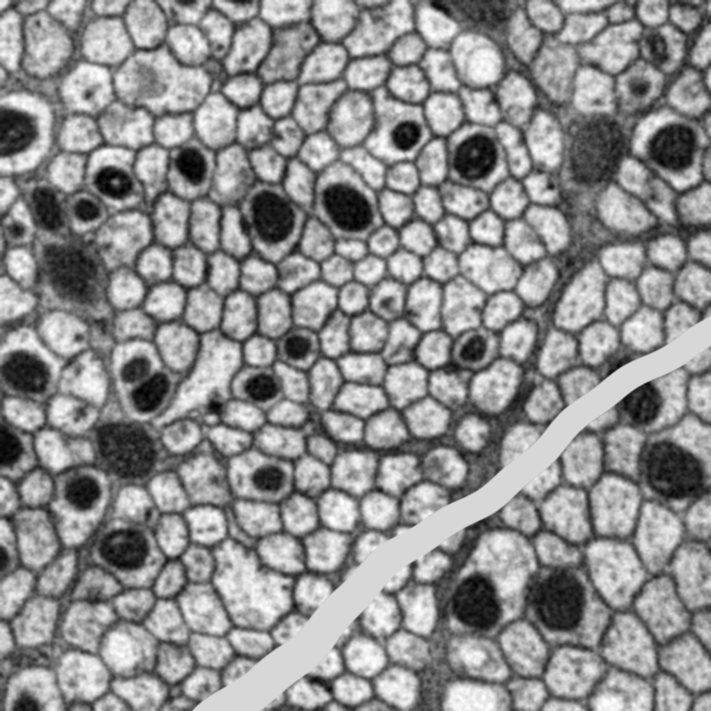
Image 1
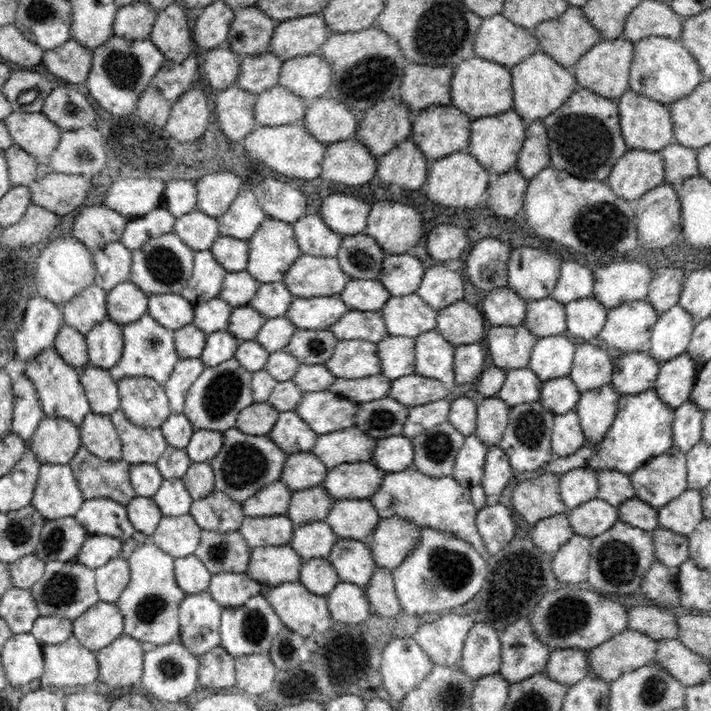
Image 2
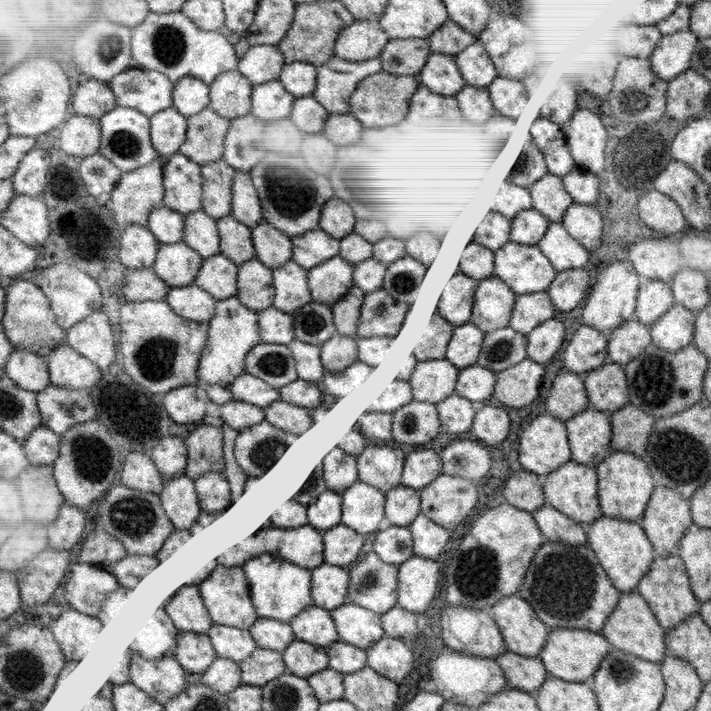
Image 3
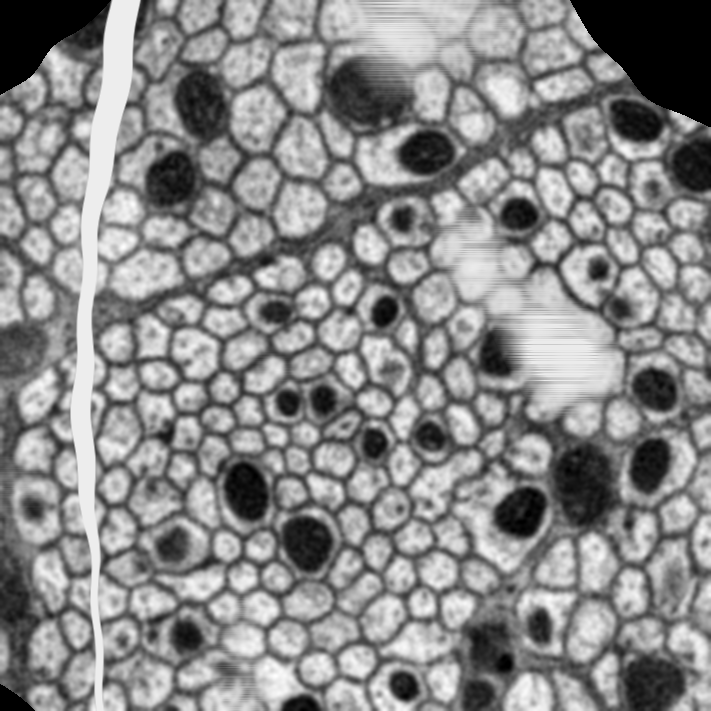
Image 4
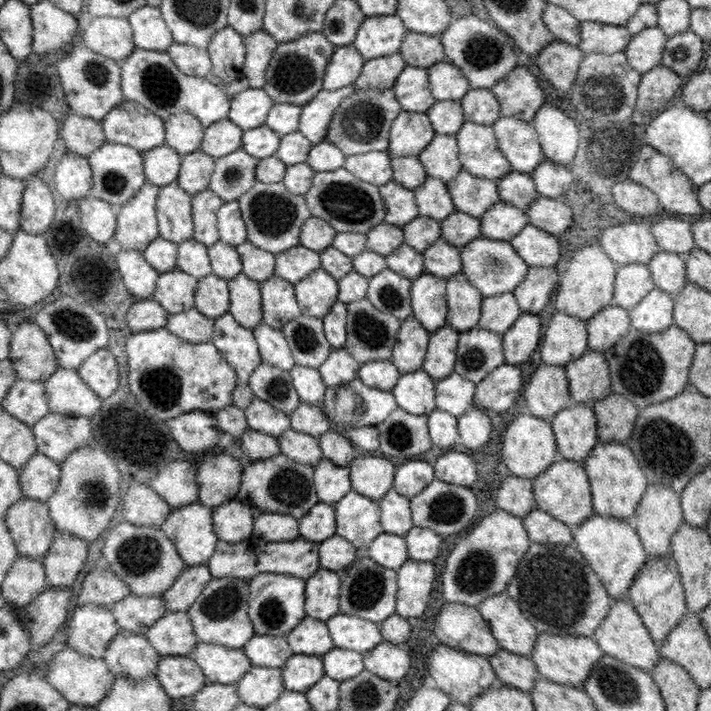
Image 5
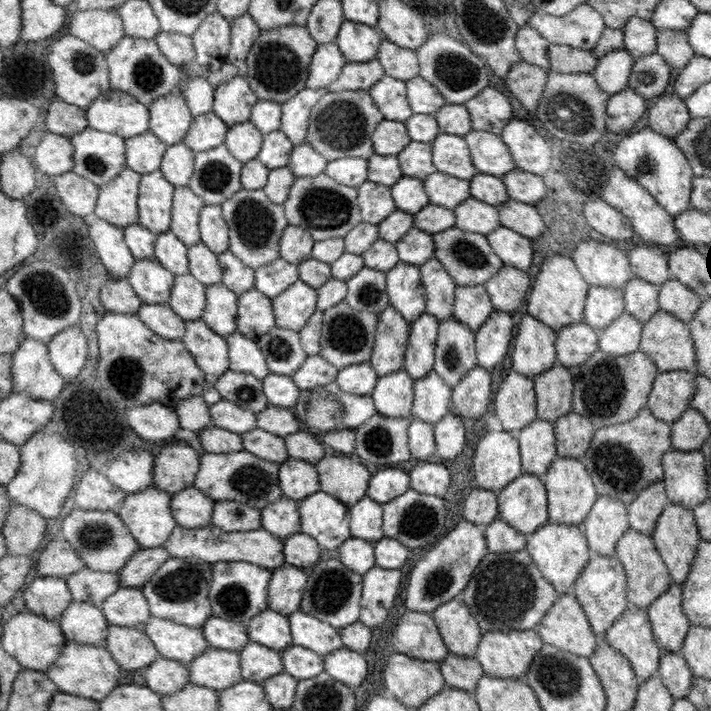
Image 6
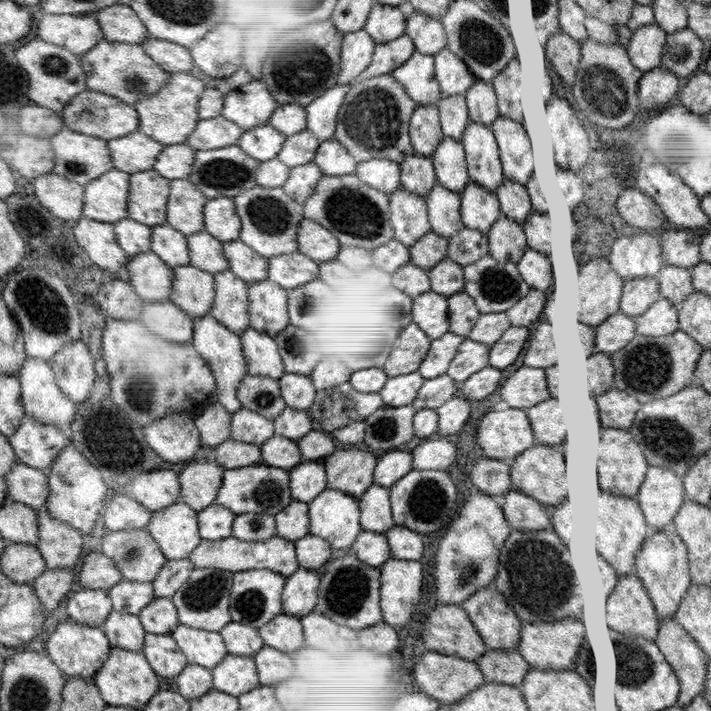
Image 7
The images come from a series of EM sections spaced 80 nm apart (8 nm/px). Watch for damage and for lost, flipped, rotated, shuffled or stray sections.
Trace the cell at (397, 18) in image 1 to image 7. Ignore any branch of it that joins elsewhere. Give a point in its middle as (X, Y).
(385, 23)

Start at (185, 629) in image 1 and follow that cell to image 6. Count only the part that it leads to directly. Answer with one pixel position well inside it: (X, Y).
(128, 609)

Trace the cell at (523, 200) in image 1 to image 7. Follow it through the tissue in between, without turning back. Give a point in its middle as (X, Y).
(513, 200)

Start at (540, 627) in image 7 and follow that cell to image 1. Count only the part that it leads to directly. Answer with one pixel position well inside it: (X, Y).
(564, 678)

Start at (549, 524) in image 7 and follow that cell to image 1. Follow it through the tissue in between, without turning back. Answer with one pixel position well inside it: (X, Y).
(554, 551)

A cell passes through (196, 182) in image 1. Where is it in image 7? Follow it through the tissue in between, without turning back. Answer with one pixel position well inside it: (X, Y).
(175, 164)

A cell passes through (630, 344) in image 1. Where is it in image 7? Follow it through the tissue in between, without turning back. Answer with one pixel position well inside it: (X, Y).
(661, 321)

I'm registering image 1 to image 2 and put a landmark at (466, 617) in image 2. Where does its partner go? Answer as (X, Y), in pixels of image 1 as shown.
(103, 399)

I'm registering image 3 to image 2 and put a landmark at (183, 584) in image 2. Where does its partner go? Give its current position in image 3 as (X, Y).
(182, 85)

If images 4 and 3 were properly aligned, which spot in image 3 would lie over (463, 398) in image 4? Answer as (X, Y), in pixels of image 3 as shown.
(271, 406)

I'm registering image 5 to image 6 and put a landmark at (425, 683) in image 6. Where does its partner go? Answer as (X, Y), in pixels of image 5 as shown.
(473, 673)

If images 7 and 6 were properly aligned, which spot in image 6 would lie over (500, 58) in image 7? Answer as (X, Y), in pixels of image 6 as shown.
(475, 83)

